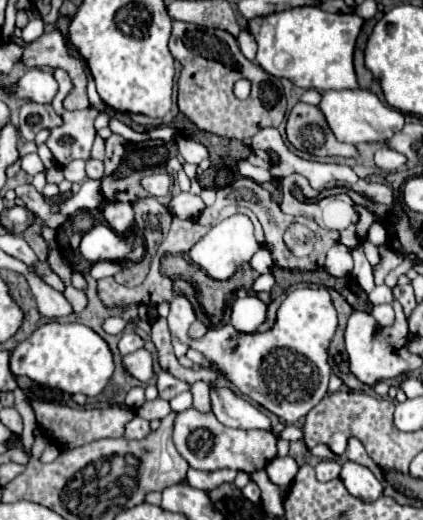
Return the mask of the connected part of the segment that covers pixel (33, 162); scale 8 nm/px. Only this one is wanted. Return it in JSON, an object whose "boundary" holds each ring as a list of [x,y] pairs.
{"boundary":[[[25,154],[25,156],[21,156],[21,168],[27,174],[37,174],[43,170],[43,162],[39,160],[37,154]]]}

